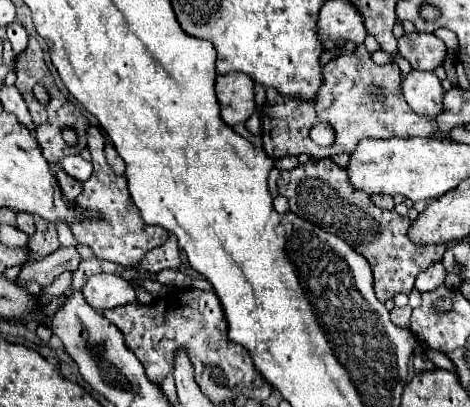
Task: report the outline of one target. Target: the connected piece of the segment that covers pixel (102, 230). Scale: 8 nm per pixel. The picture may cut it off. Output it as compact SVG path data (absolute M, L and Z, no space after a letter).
M88 127L86 131L86 139L88 139L88 149L92 155L92 165L94 165L94 173L88 181L82 183L84 191L82 195L76 197L76 205L80 205L82 209L92 209L102 213L102 219L98 221L84 221L84 223L72 223L70 229L74 233L74 237L78 239L78 243L92 247L92 251L96 253L96 257L106 259L106 261L114 261L122 267L136 267L144 255L162 245L168 239L168 231L164 227L158 225L146 225L140 217L140 211L136 209L136 205L132 203L130 195L128 195L128 185L126 185L126 177L116 175L110 165L106 165L104 159L104 137L100 133L98 127Z

